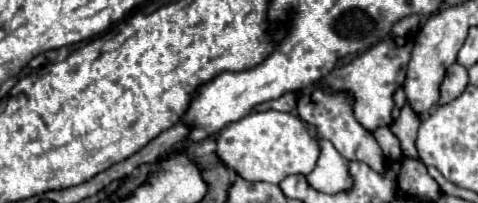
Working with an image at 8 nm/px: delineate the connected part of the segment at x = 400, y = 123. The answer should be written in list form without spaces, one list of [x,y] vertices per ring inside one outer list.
[[[408,104],[402,108],[400,116],[390,126],[394,136],[400,140],[402,154],[404,156],[416,156],[416,160],[420,160],[418,152],[416,152],[416,132],[418,132],[418,126],[420,126],[420,120],[418,120],[418,116],[412,112],[412,108]]]

